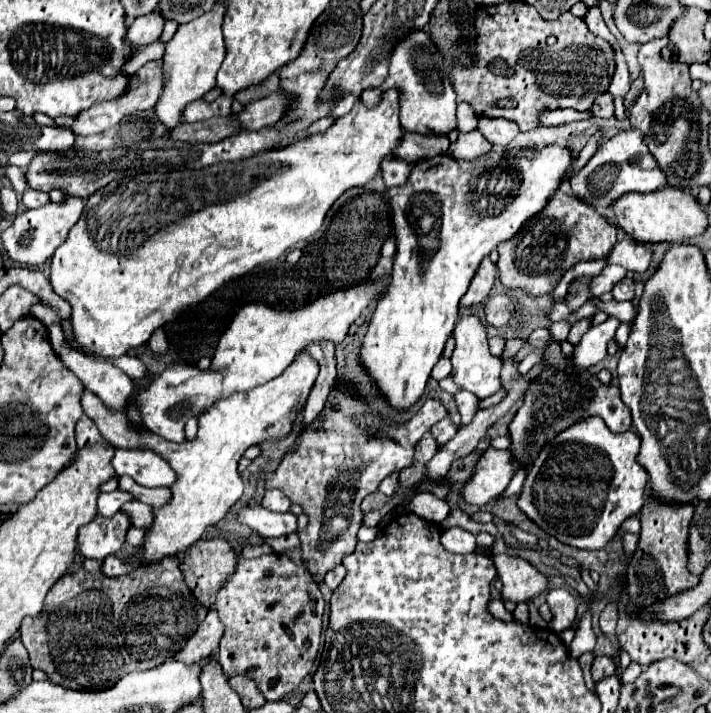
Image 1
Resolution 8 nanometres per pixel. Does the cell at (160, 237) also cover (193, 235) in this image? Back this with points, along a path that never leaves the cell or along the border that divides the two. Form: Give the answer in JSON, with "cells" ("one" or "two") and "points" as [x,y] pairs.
{"cells":"one","points":[[178,235]]}

